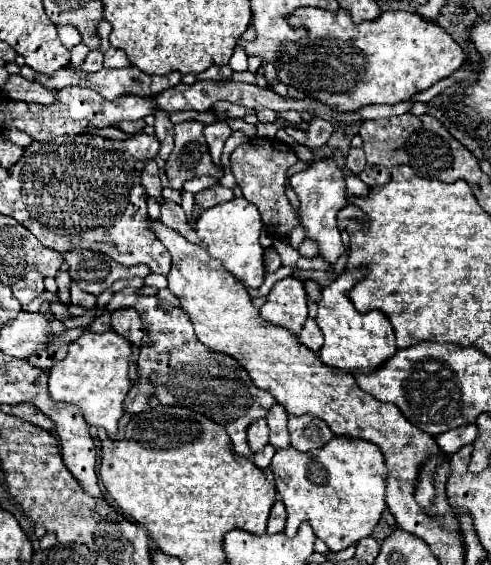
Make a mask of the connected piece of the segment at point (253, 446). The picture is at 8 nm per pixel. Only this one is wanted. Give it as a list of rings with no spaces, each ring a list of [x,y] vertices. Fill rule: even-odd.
[[[259,419],[259,421],[249,425],[249,429],[247,429],[247,443],[249,443],[249,449],[253,453],[257,453],[259,449],[263,449],[267,445],[267,437],[269,437],[267,419]]]

